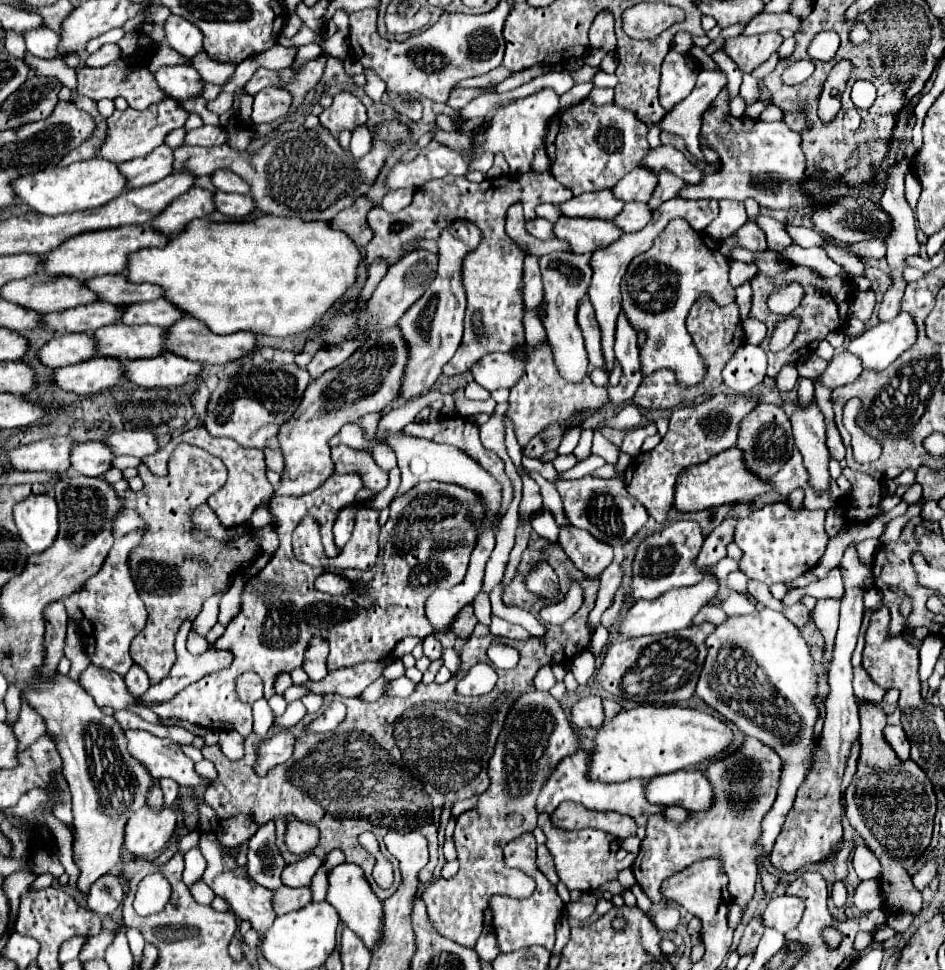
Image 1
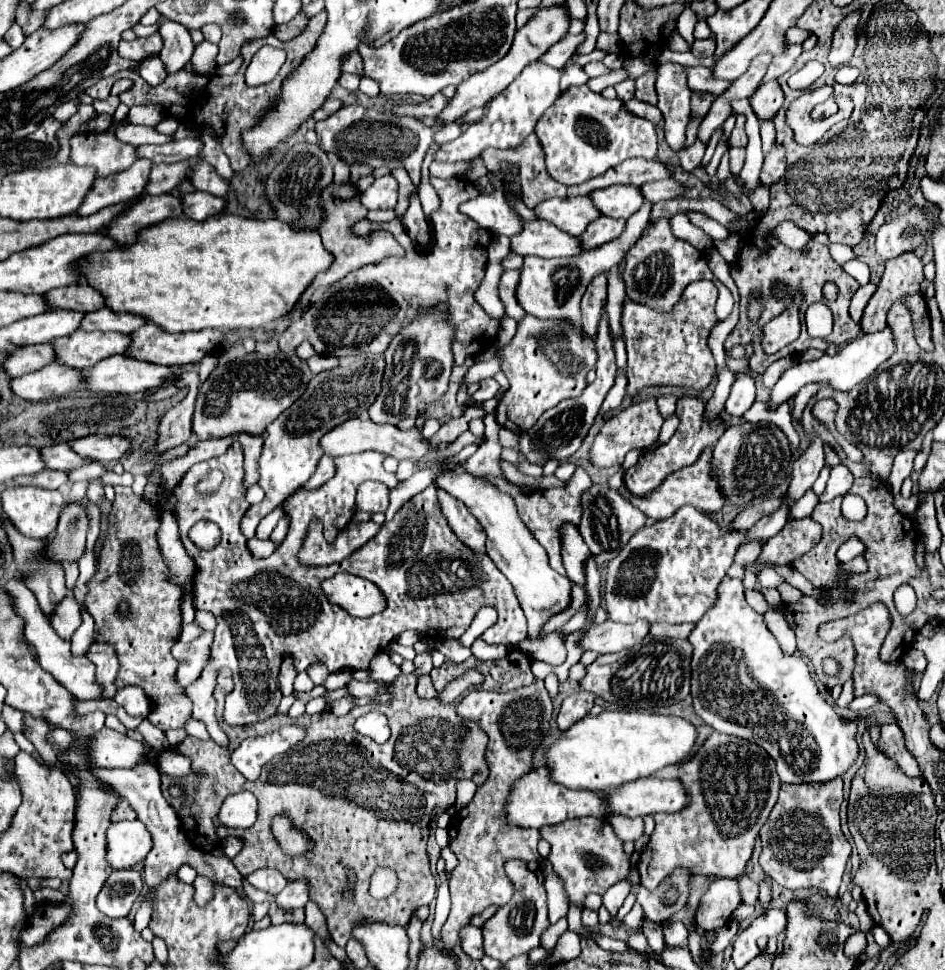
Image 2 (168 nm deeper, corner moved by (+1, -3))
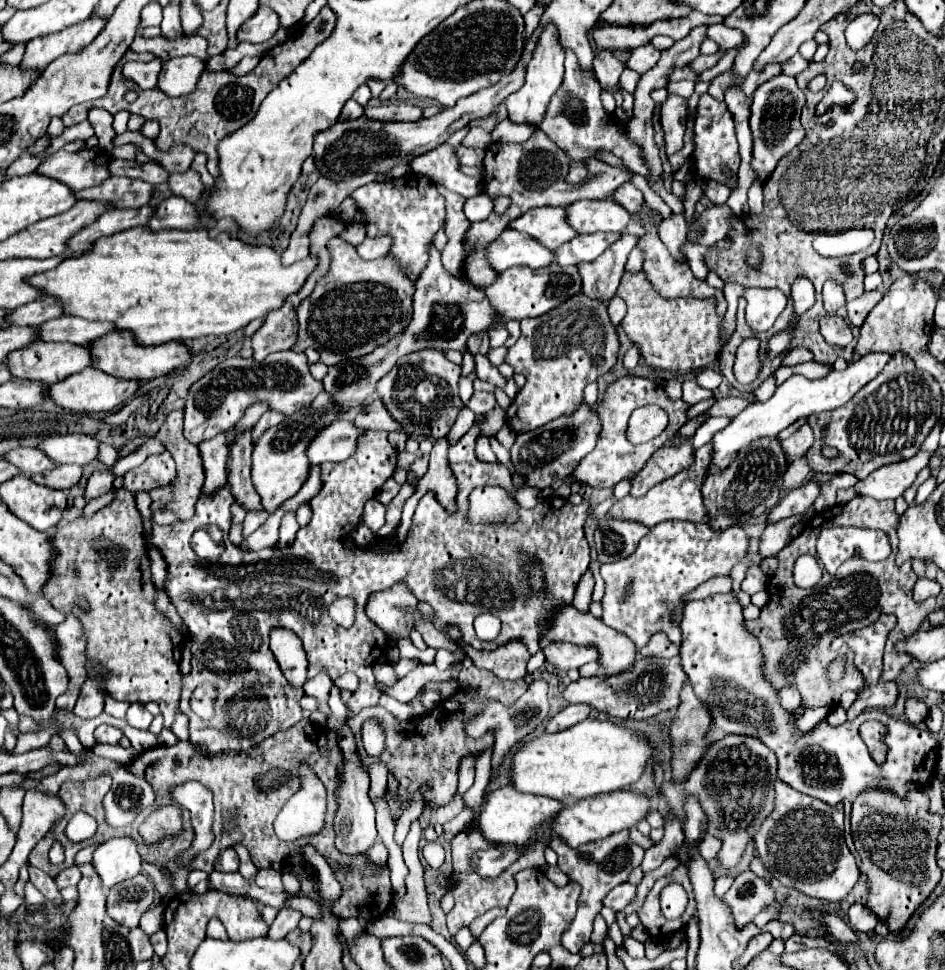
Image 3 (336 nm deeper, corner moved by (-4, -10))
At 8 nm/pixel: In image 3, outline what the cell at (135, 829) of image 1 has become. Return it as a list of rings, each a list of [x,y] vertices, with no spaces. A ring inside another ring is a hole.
[[[111,838],[93,854],[93,866],[105,890],[137,876],[141,872],[141,864],[143,860],[139,856],[137,844],[131,838]]]

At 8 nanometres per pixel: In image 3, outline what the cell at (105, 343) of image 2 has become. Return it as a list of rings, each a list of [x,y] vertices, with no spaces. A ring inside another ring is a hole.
[[[35,342],[27,344],[27,348],[19,348],[19,352],[11,352],[11,356],[5,360],[9,366],[9,372],[13,378],[23,380],[41,380],[45,384],[53,384],[57,380],[65,380],[71,376],[71,372],[81,372],[91,364],[89,346],[75,346],[67,342]]]

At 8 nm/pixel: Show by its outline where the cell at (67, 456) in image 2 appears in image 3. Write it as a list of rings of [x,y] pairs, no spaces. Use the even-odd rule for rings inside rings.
[[[13,448],[3,454],[3,458],[11,464],[15,464],[23,474],[31,476],[35,472],[43,472],[49,468],[55,468],[55,462],[51,462],[43,452],[37,448]]]

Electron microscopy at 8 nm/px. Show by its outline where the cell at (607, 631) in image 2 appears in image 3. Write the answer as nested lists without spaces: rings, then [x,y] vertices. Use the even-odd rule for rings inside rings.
[[[551,642],[543,654],[545,662],[549,662],[557,672],[581,668],[583,664],[597,660],[597,650],[593,646],[577,646],[567,642]]]

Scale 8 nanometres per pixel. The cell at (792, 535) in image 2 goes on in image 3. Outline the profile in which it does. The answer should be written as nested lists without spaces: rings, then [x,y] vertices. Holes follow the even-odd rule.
[[[855,526],[825,528],[817,540],[817,556],[827,572],[835,572],[845,560],[853,556],[865,560],[883,560],[889,554],[889,538],[879,530],[865,530]]]

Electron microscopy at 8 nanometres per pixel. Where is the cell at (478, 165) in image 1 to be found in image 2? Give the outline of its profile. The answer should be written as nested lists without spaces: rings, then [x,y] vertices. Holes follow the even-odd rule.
[[[492,173],[488,178],[494,185],[492,193],[484,193],[482,197],[470,199],[460,205],[460,211],[472,217],[480,227],[494,235],[514,237],[514,233],[522,231],[524,219],[508,205],[504,197],[504,185]]]

